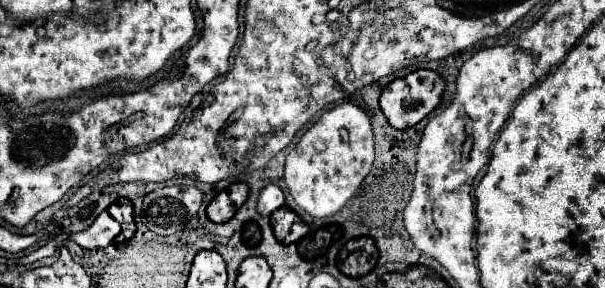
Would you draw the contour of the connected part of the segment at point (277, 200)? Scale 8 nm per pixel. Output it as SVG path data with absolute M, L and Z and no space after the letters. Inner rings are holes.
M267 185L261 195L259 195L259 205L257 205L257 211L261 215L271 215L275 209L283 207L285 205L285 195L281 191L279 185Z

